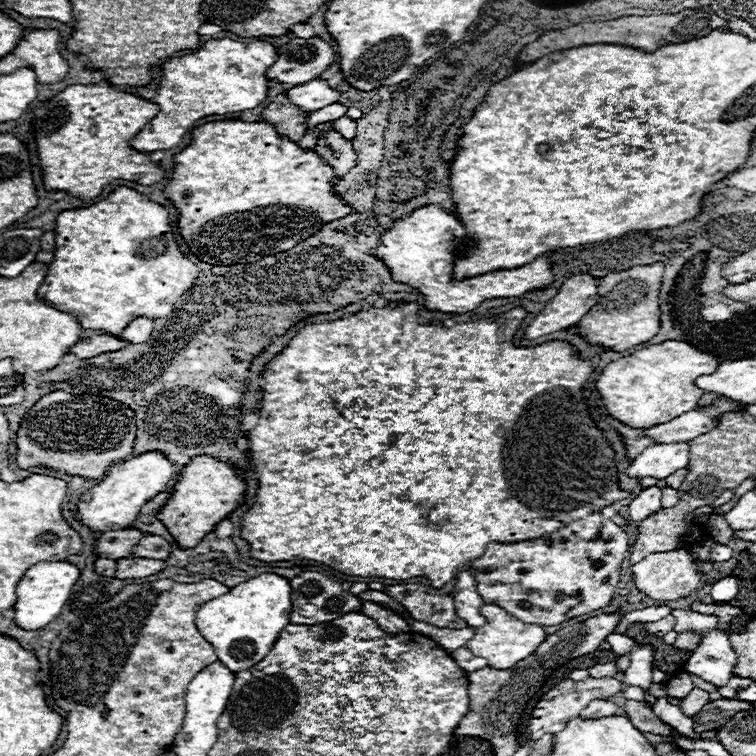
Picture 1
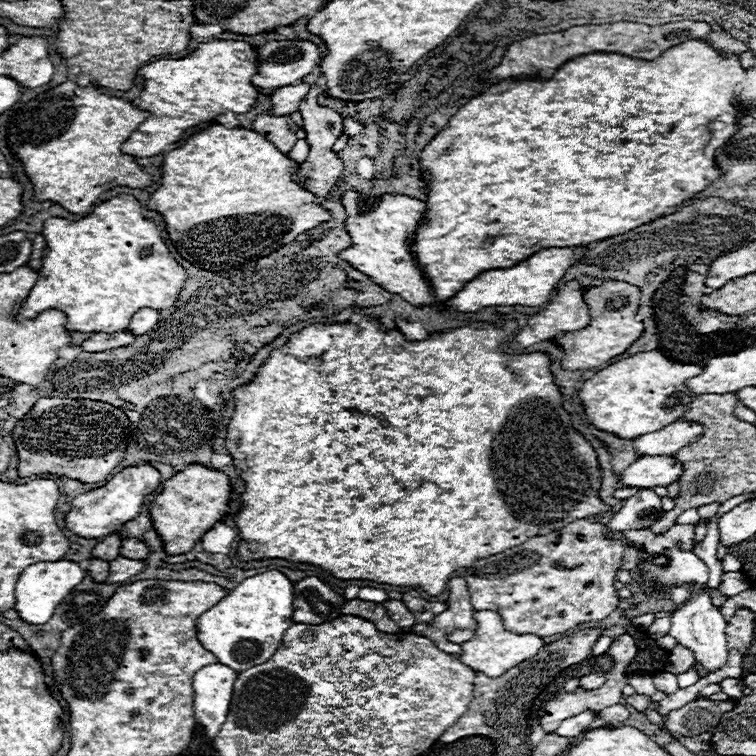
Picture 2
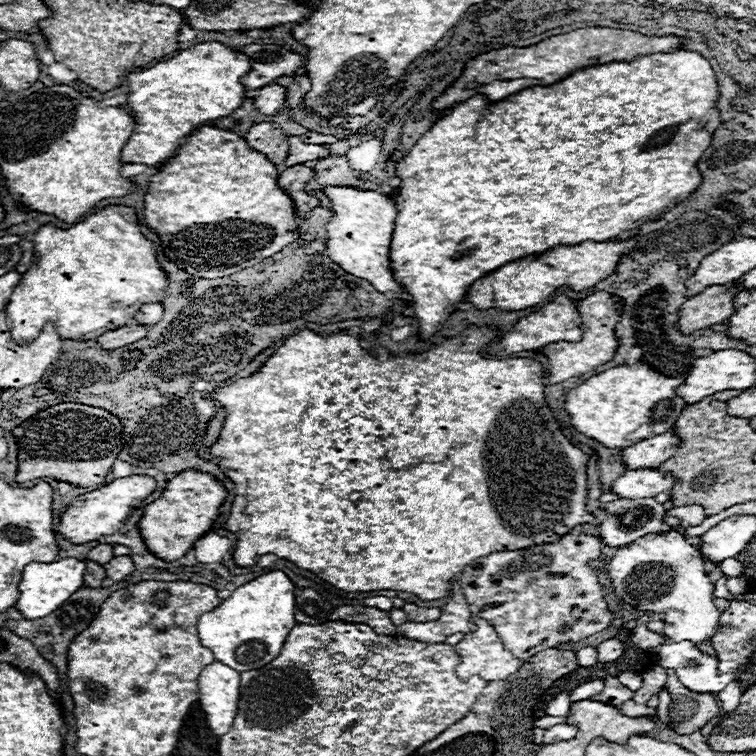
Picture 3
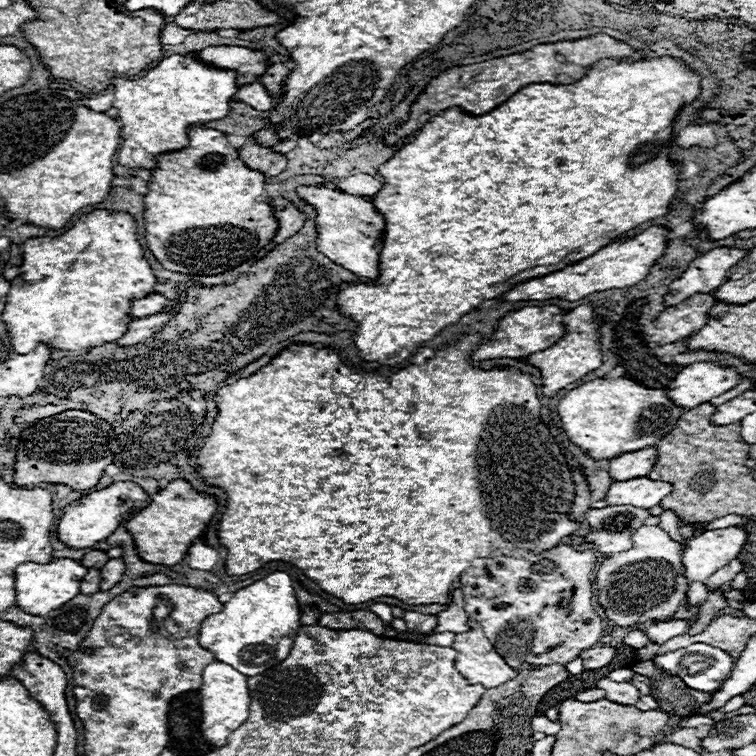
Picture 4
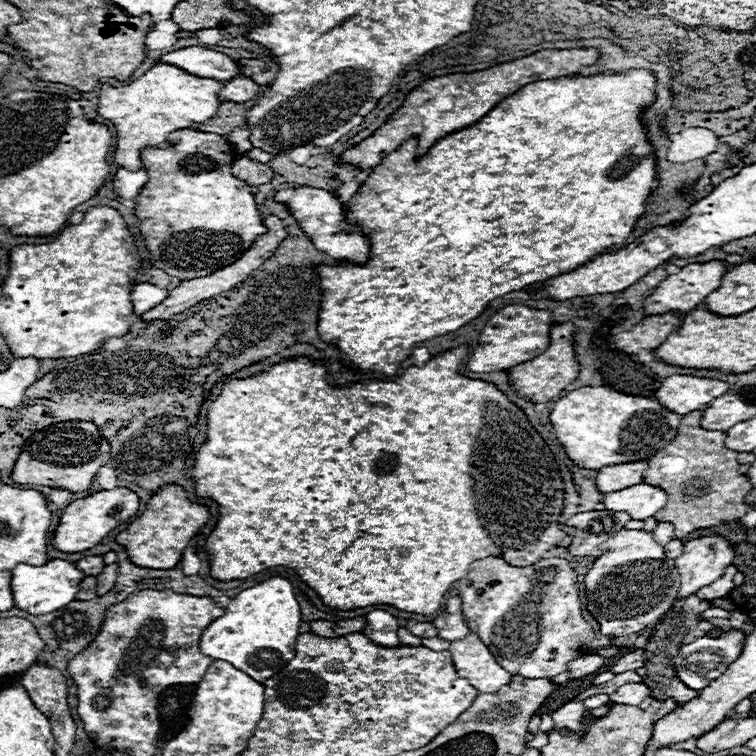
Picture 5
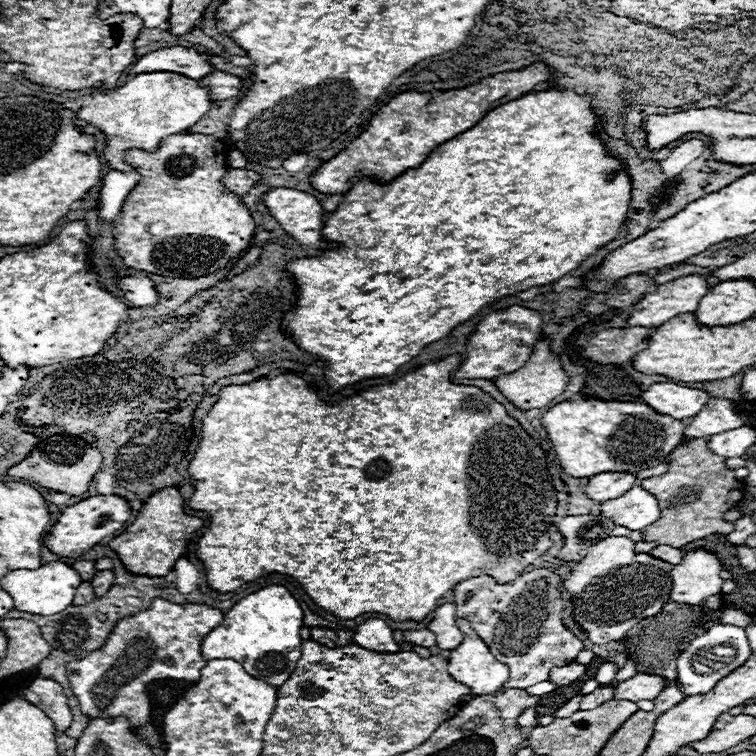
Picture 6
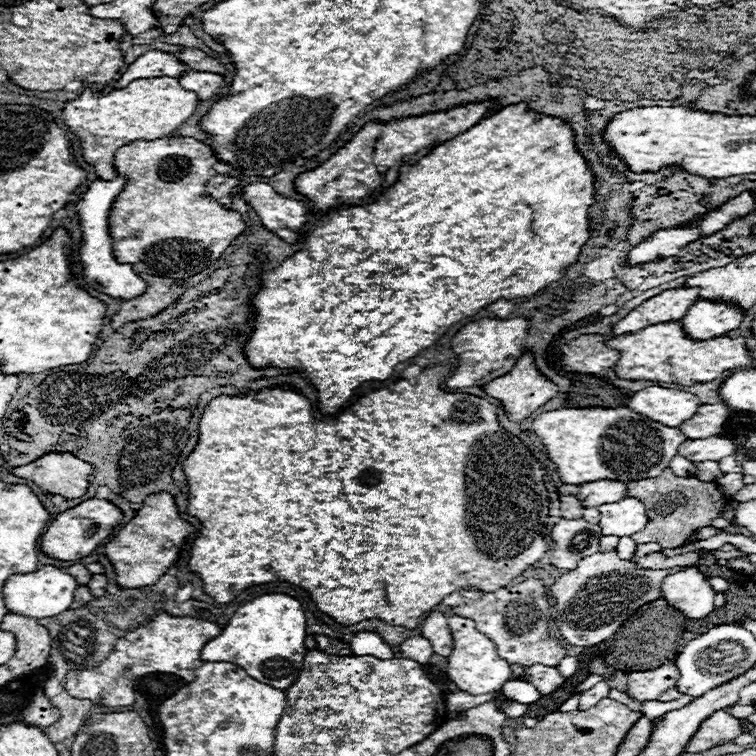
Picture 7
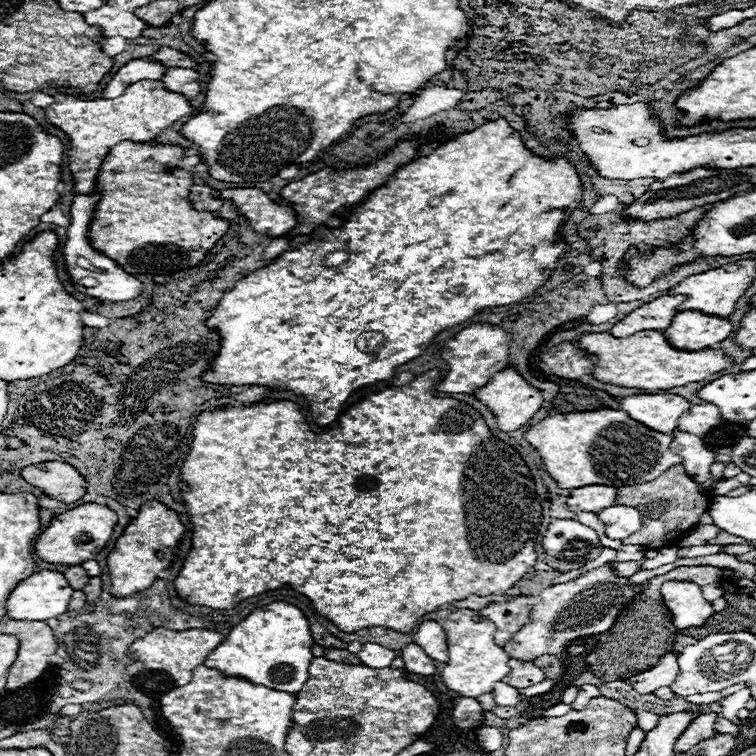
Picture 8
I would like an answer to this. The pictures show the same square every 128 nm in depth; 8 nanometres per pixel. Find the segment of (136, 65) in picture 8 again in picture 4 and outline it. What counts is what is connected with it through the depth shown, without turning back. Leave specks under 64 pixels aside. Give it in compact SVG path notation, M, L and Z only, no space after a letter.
M208 46L200 50L198 56L204 62L214 64L218 68L236 70L238 86L258 82L270 64L268 56L262 50L252 50L252 48L242 48L242 46Z

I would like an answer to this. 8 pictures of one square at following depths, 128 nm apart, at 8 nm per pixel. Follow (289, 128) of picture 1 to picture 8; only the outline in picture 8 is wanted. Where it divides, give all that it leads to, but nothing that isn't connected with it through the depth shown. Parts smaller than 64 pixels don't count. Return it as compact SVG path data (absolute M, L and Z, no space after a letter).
M194 184L192 186L192 192L190 192L190 200L194 204L196 210L210 210L210 212L216 212L220 210L220 206L224 204L218 196L218 190L206 186L206 184Z

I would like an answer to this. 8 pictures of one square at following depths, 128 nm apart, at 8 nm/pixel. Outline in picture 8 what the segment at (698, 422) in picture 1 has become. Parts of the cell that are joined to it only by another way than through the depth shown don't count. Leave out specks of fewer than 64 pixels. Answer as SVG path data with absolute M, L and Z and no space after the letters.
M604 484L574 488L566 500L572 512L600 512L600 508L612 506L614 502L616 502L616 488Z

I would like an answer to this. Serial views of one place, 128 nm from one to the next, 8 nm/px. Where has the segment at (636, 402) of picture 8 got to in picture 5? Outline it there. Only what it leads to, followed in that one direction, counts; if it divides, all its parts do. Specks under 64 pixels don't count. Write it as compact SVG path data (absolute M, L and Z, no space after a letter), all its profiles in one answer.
M674 374L662 380L662 386L654 396L668 410L676 414L688 414L692 410L702 410L704 404L724 396L728 388L730 384L722 380L702 378L696 374Z

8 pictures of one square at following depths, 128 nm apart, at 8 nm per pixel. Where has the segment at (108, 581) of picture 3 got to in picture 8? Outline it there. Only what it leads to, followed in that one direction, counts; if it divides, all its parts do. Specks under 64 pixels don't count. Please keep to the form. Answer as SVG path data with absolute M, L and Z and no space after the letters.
M98 576L90 578L90 582L84 586L84 594L86 594L86 600L88 600L88 602L94 602L94 600L98 600L100 592L102 592L102 580L100 580Z

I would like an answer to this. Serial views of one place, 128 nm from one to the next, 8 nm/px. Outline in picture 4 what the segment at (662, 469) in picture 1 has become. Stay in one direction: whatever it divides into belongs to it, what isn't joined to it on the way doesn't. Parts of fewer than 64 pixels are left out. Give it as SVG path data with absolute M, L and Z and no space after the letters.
M632 478L624 482L614 482L608 488L606 500L610 506L624 506L624 504L636 504L640 508L652 508L660 504L664 496L672 492L670 482L658 482L650 478Z

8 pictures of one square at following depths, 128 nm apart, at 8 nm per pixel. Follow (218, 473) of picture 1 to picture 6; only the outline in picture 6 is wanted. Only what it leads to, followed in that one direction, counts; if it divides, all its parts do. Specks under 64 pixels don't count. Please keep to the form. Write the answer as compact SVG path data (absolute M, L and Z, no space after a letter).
M164 488L154 492L142 506L136 520L126 528L124 534L110 540L110 548L120 556L124 566L132 574L142 576L166 576L176 560L184 556L186 544L196 530L202 528L202 518L190 516L184 512L184 498L178 488Z

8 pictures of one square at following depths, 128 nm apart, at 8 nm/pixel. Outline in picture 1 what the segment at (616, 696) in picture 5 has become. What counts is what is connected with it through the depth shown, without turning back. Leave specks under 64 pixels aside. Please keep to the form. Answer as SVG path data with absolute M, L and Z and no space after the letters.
M584 678L580 682L574 682L574 680L562 680L560 684L556 684L554 688L550 688L542 698L540 702L534 706L532 710L532 716L528 720L528 732L530 732L530 738L532 740L538 740L542 738L544 734L556 734L564 728L564 724L572 718L572 716L578 716L590 700L596 700L596 698L610 698L614 696L616 692L622 690L622 682L618 682L616 678Z

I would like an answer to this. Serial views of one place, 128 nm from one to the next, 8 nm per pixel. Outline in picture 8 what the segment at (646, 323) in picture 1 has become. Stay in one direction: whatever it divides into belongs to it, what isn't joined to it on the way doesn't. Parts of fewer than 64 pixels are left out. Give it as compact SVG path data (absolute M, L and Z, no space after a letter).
M506 368L500 376L492 376L492 380L484 388L478 388L474 396L496 414L498 428L504 432L524 426L544 402L542 392L514 368Z

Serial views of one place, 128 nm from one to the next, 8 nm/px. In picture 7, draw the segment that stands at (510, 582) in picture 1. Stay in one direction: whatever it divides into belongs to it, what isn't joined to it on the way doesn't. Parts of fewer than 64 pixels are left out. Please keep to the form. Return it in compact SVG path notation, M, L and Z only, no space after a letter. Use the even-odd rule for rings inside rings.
M530 578L520 584L508 584L504 588L498 588L496 592L484 594L474 588L462 588L458 594L464 598L464 604L454 608L452 612L472 618L476 630L496 644L498 654L508 660L508 664L524 668L542 664L556 668L566 656L566 646L550 634L552 602L548 596L548 586L544 586L538 578ZM460 690L460 692L450 692L450 694L446 694L446 708L448 708L450 712L462 712L462 710L468 710L468 708L472 708L472 706L478 706L478 704L482 704L482 702L490 702L490 700L494 700L498 694L502 694L502 690L490 692L488 696L472 696L472 694L464 692L464 690Z

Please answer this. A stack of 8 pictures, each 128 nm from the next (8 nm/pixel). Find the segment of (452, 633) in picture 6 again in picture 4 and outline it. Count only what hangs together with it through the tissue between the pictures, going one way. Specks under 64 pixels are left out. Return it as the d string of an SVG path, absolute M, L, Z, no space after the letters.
M454 588L452 594L450 594L450 604L444 612L438 614L438 624L432 632L428 632L426 636L430 634L442 634L442 632L454 632L454 634L460 634L460 632L468 632L468 616L464 612L464 598L462 598L462 590L460 588Z

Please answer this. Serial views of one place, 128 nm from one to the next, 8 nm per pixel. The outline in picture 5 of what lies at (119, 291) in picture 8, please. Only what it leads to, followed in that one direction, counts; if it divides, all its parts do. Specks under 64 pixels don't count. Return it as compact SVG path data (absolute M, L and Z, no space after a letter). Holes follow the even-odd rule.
M120 168L114 176L114 190L118 192L120 198L134 198L144 188L146 182L148 182L146 170L132 172L132 170ZM150 282L136 284L130 292L130 302L134 304L134 314L144 314L164 302L168 298L168 290L162 290Z

